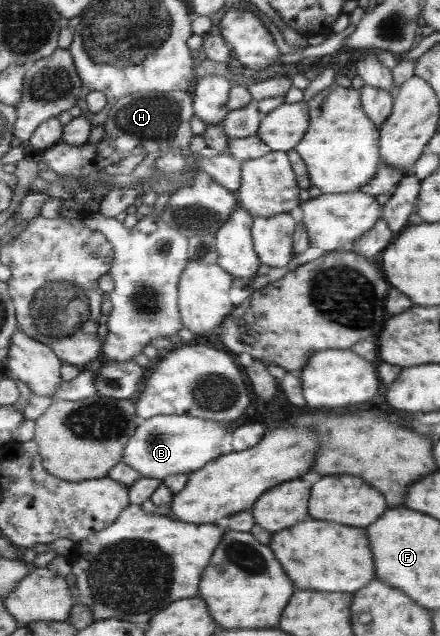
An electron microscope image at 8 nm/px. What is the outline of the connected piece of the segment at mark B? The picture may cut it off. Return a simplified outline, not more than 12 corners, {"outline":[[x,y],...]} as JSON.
{"outline":[[177,414],[139,423],[123,463],[188,476],[221,456],[223,423]]}

